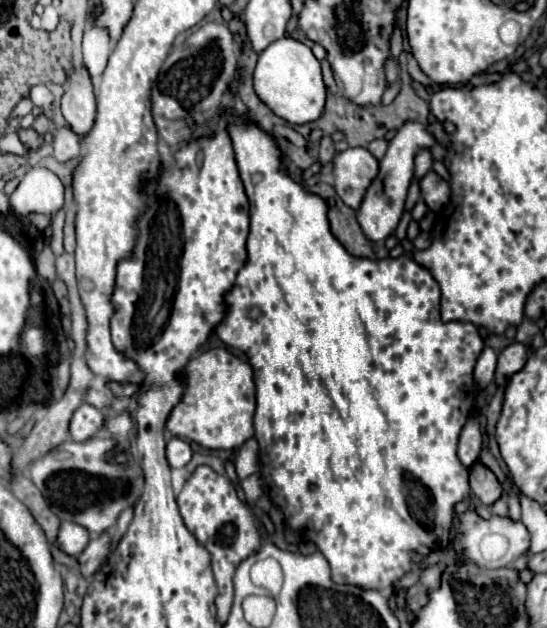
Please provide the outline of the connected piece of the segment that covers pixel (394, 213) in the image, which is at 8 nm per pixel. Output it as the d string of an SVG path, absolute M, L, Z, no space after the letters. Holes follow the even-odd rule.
M406 122L396 132L394 140L388 144L388 150L386 150L384 158L378 162L376 180L370 184L360 208L356 210L358 224L360 224L360 228L362 228L362 232L366 234L368 240L372 240L372 242L386 240L396 230L396 226L400 222L400 216L404 212L404 200L406 200L408 186L410 186L410 180L412 180L412 172L414 172L414 156L420 148L430 148L434 142L436 140L428 134L426 126L422 126L418 122ZM378 186L382 188L380 194L376 194Z

